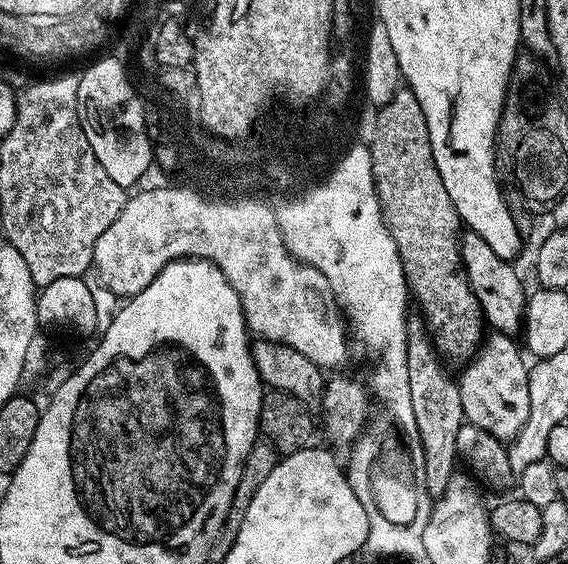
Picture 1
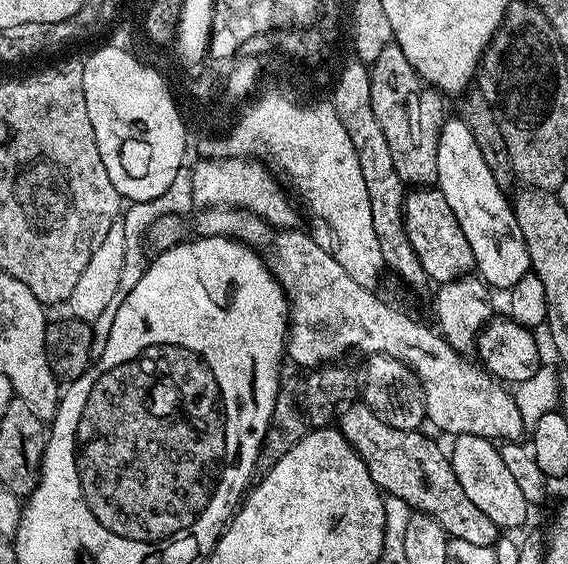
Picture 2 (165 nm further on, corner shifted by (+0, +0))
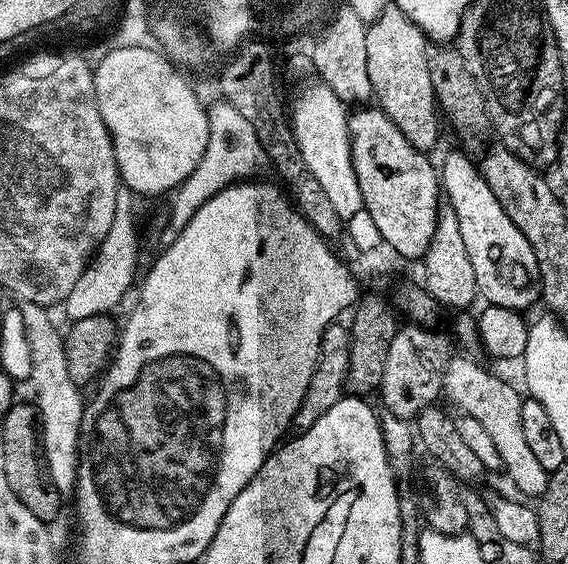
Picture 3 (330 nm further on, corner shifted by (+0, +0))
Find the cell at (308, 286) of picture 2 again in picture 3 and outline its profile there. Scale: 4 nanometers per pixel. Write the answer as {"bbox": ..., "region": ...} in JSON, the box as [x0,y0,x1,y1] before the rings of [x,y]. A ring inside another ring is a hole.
{"bbox":[443,355,549,498],"region":[[[460,355],[448,363],[448,372],[444,375],[443,395],[449,396],[460,407],[459,411],[463,415],[475,418],[489,432],[494,446],[498,446],[498,452],[502,454],[503,471],[508,472],[509,478],[516,483],[517,490],[521,492],[519,495],[524,498],[539,498],[546,490],[549,473],[542,470],[536,455],[530,451],[530,446],[526,446],[520,409],[522,396],[519,396],[502,377],[487,372],[482,365]]]}

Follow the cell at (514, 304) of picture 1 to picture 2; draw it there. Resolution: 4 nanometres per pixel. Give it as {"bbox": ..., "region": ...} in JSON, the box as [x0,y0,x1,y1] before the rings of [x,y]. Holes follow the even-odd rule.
{"bbox":[404,187,473,285],"region":[[[413,187],[404,198],[404,217],[406,234],[410,234],[410,244],[414,246],[418,262],[422,262],[422,270],[433,285],[448,284],[451,280],[467,276],[473,271],[470,242],[466,242],[462,226],[458,226],[458,218],[454,218],[454,210],[450,210],[450,202],[446,202],[439,187]]]}

